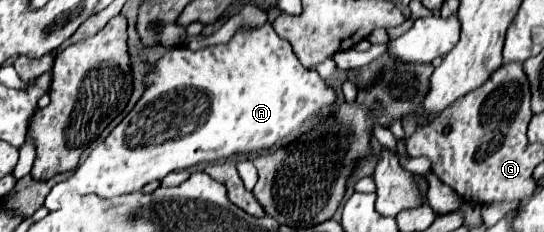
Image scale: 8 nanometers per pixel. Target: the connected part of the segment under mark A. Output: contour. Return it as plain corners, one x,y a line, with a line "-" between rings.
268,21
256,29
238,29
224,45
210,45
200,51
190,51
184,45
170,47
166,55
152,65
150,73
146,73
144,87
144,95
136,101
134,109
96,149
92,149
92,153
78,165
76,173
68,181
54,185
44,201
46,209
56,211
60,197
66,191
114,197
140,191
146,183
160,181
170,171
182,171
204,163
222,163
230,157
242,157
248,153
266,153
308,119
336,105
336,89
316,71
306,69
292,51
292,45
282,39

